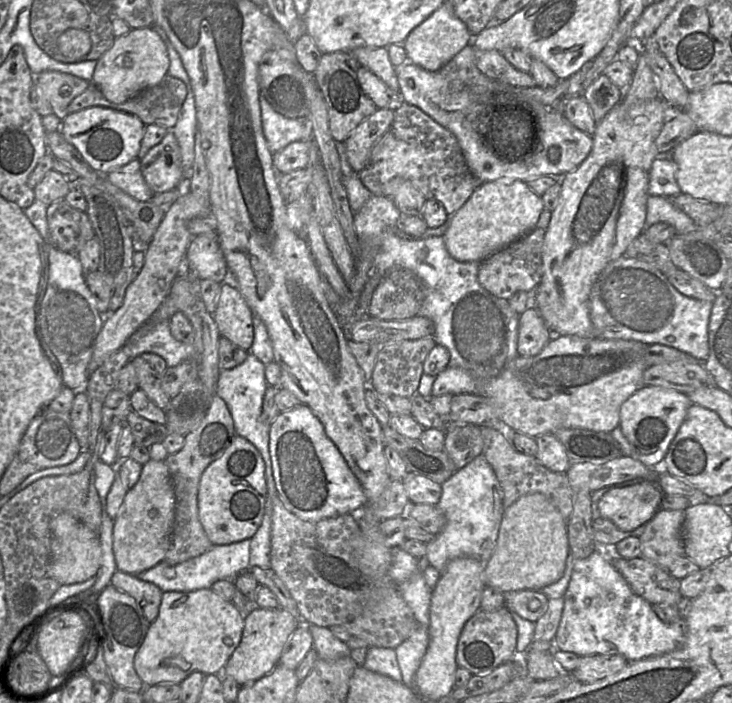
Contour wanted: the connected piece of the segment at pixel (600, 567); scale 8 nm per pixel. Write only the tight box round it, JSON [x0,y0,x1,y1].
[553,551,686,661]

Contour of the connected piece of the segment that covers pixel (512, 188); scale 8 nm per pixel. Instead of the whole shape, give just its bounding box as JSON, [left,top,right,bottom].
[444,180,544,263]

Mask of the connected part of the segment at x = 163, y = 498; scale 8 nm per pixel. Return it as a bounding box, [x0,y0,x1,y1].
[113,459,176,575]

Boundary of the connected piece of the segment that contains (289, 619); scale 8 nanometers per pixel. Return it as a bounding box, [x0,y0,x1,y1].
[221,609,302,686]

